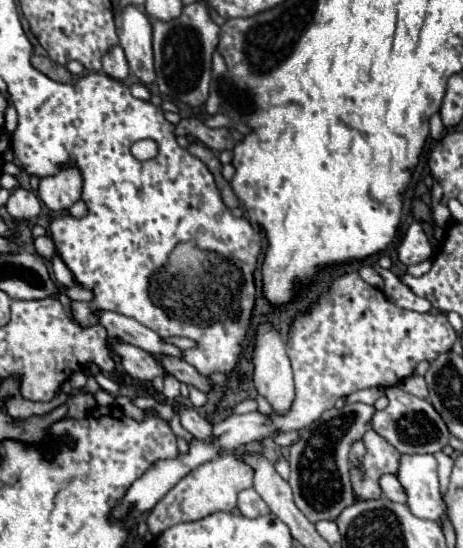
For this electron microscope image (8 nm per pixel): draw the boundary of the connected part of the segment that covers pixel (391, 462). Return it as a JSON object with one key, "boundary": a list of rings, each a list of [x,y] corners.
{"boundary":[[[369,430],[363,442],[367,452],[359,466],[351,466],[353,494],[355,500],[377,500],[381,496],[379,478],[383,474],[397,474],[401,452],[375,430]]]}

